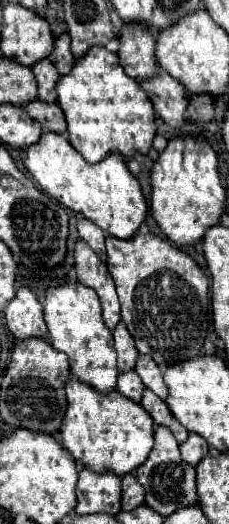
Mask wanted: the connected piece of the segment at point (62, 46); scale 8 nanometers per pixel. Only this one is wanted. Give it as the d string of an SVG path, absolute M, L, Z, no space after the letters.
M63 33L61 37L55 39L55 49L51 53L51 63L57 67L57 71L61 75L67 75L71 71L71 65L75 63L75 57L71 53L71 47L69 47L69 35Z

